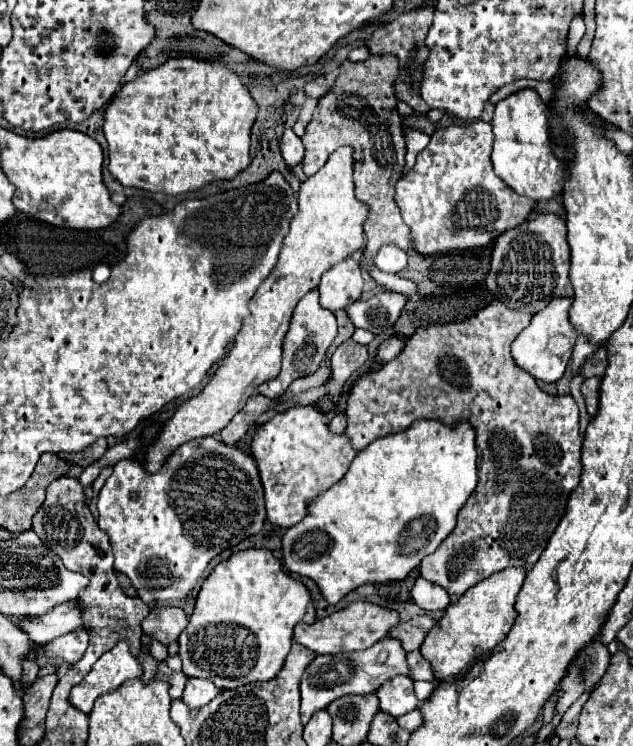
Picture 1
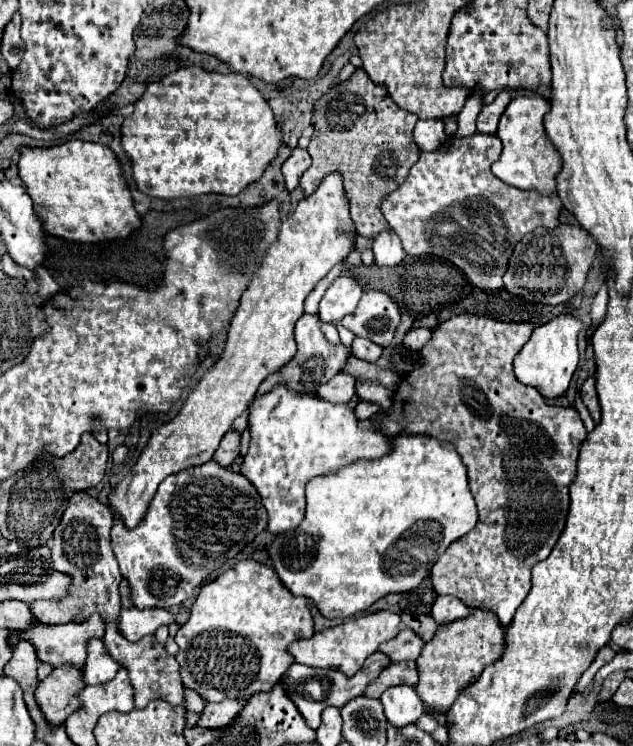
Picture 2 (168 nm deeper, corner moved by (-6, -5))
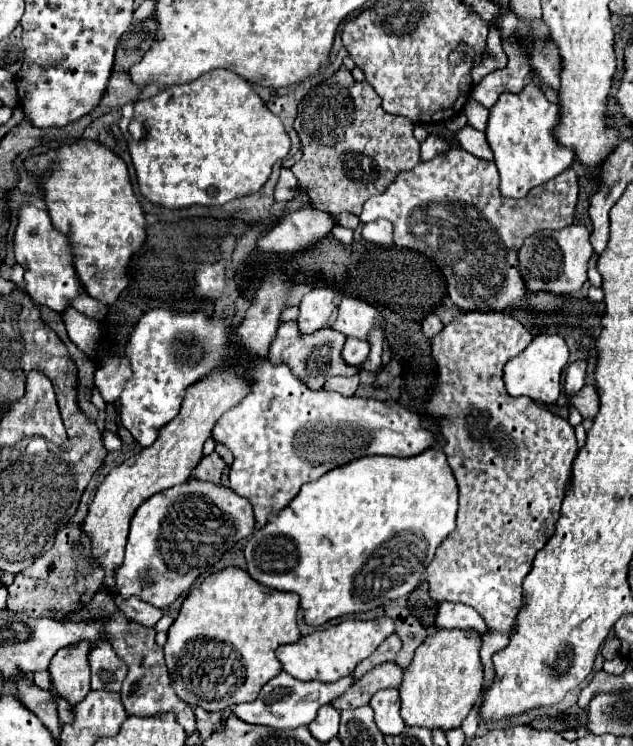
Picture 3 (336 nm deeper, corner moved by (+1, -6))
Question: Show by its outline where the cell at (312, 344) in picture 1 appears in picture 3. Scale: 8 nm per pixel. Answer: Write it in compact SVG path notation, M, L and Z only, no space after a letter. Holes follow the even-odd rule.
M285 322L277 328L269 358L273 362L285 362L293 370L293 374L299 380L303 380L311 390L321 390L325 378L329 378L329 376L359 374L359 368L345 368L345 364L341 364L343 344L345 344L345 336L341 332L333 332L331 328L323 328L319 332L309 334L309 336L301 336L295 328L295 322Z

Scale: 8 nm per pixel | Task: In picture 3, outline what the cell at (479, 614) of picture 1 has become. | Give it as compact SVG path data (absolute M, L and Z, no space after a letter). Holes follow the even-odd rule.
M435 630L425 638L425 642L415 650L415 656L411 664L405 668L403 682L399 686L401 692L401 718L407 726L423 726L429 730L453 730L459 728L461 722L467 718L471 712L473 704L479 698L481 692L481 658L479 658L479 648L481 648L481 636L473 630Z

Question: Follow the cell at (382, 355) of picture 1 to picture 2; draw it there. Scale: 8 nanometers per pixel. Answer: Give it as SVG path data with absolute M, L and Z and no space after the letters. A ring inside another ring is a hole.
M420 327L420 329L410 329L410 331L406 333L406 337L404 337L404 345L406 345L410 351L418 351L418 349L422 349L422 347L428 343L430 335L432 335L432 331L430 331L430 329L424 329L424 327Z

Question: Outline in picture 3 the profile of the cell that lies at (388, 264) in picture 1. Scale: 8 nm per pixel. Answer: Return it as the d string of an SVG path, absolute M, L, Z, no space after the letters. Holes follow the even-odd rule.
M375 220L363 224L363 238L373 244L391 246L393 244L391 236L393 236L393 224L389 220Z

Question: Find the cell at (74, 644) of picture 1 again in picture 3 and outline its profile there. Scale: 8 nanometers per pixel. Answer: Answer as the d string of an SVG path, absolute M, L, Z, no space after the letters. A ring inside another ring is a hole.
M97 642L89 654L91 690L119 692L127 676L127 664L115 654L109 642Z

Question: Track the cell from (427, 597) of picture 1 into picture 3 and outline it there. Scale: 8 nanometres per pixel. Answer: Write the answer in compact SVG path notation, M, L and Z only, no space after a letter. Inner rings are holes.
M441 602L437 610L437 628L461 628L461 630L475 630L481 636L489 632L489 626L485 620L465 604L453 604L453 602Z

